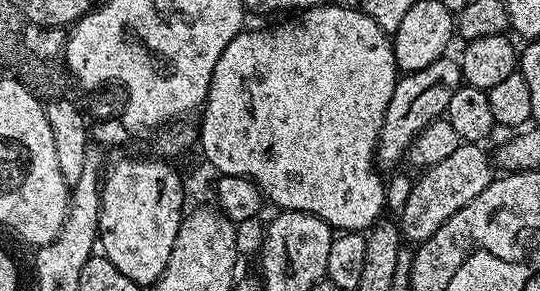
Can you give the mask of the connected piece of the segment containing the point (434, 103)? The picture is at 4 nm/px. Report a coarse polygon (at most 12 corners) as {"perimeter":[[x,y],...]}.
{"perimeter":[[439,58],[396,81],[376,163],[401,164],[416,135],[446,113],[464,83]]}

